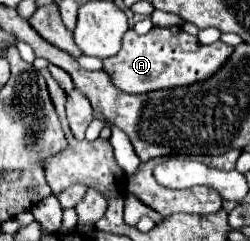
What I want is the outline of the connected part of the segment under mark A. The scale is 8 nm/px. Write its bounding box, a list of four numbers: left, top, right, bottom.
[104,26,232,94]

